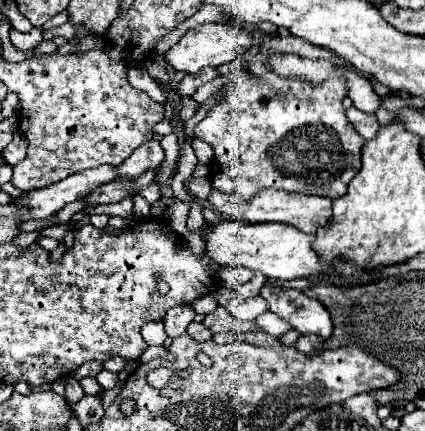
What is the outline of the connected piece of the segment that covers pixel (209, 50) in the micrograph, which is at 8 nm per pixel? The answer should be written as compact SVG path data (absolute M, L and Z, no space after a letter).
M204 23L194 29L190 29L172 49L164 53L166 65L174 67L176 71L182 73L198 73L204 67L220 67L224 63L234 61L242 53L248 51L252 43L252 35L244 27L234 27L234 25L220 25L220 23Z

